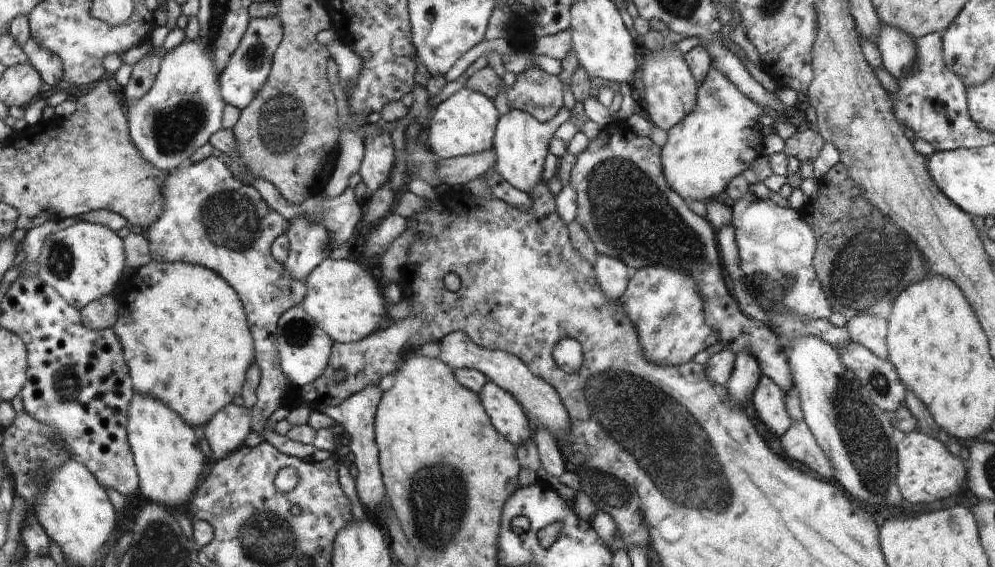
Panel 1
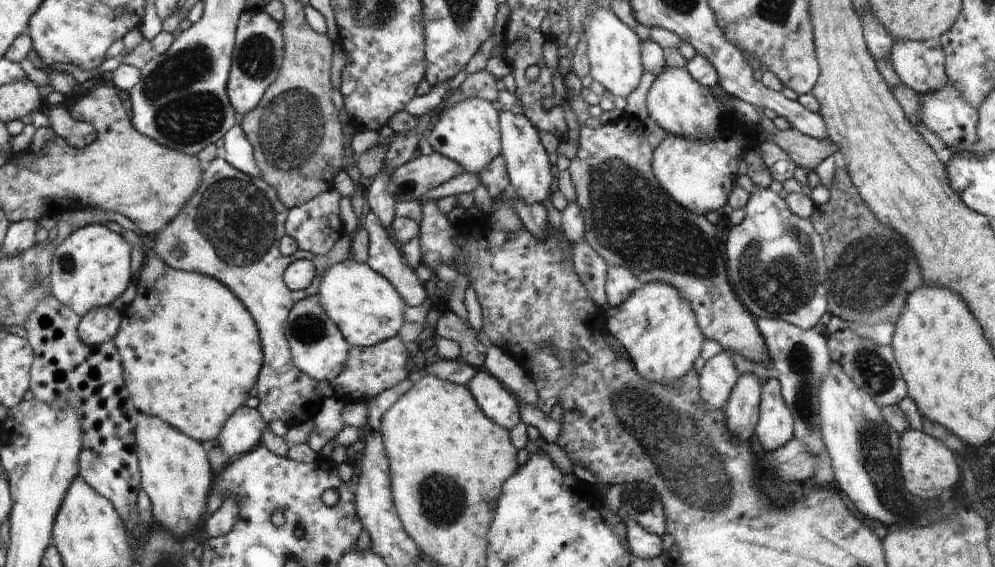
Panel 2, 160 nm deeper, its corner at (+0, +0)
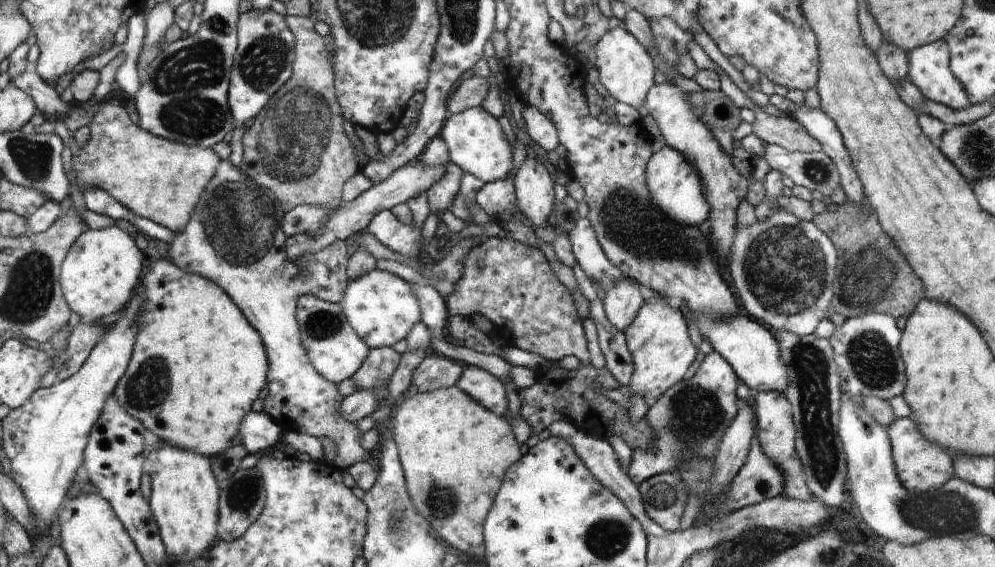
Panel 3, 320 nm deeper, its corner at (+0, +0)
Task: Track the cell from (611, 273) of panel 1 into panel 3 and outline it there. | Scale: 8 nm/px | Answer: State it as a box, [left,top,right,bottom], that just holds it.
[601,276,643,331]

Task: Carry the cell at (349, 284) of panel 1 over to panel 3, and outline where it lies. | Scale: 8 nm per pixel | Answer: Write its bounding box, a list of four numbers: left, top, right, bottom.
[340,269,421,348]

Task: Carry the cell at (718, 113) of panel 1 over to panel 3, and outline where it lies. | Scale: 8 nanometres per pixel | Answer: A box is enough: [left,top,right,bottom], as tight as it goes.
[646,145,710,228]

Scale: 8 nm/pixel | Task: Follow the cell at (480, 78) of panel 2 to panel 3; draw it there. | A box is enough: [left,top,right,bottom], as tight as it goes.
[449,75,492,115]

